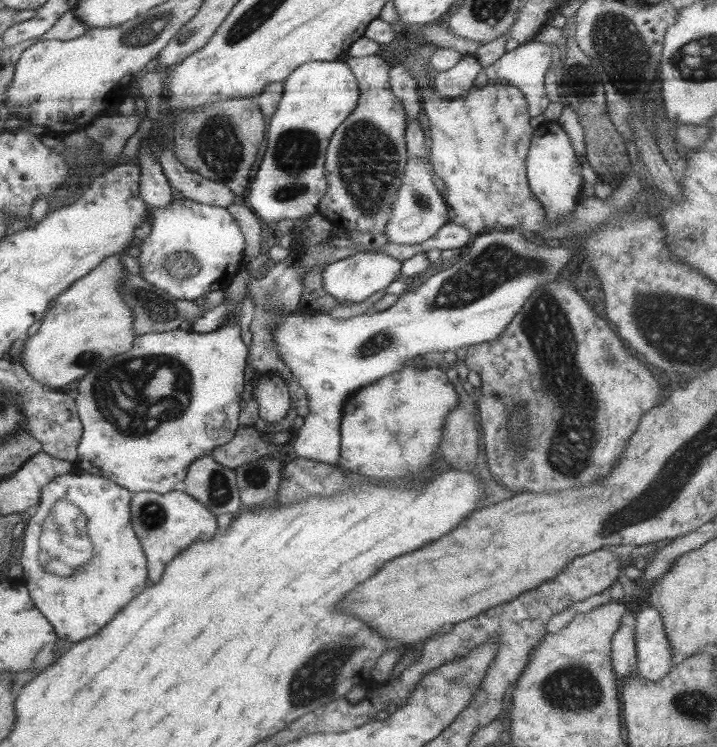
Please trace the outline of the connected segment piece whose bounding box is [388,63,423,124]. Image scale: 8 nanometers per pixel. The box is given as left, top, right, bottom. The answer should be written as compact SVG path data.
M395 63L388 77L388 85L390 85L392 93L402 101L407 113L407 123L415 122L419 118L418 115L423 110L423 107L418 95L418 83L416 83L414 75L410 73L410 69L406 65Z

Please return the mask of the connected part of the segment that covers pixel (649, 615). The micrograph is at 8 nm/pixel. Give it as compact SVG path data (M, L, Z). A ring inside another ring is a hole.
M649 606L639 608L635 614L636 624L636 675L658 681L671 671L674 660L673 647L664 631L660 612Z

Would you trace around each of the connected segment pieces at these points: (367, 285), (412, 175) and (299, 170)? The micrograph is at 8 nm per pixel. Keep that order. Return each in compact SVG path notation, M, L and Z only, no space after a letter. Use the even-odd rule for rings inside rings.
M374 247L354 252L352 256L330 263L322 269L322 286L338 304L358 304L370 298L376 292L385 290L396 280L397 272L401 273L401 262L380 252Z
M409 158L402 177L402 185L398 189L398 196L392 201L390 219L386 223L383 236L389 241L397 244L422 244L439 232L439 228L450 220L446 204L442 200L438 188L434 185L431 161L420 161Z
M310 61L294 69L283 82L282 97L268 126L268 150L258 172L247 189L248 204L266 223L284 218L296 220L316 214L320 198L326 194L326 150L334 130L356 109L359 100L358 82L350 67L340 61Z

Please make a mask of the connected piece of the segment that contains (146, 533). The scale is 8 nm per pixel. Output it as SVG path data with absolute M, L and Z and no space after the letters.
M173 490L164 494L158 494L156 491L135 492L129 507L132 528L146 555L147 578L155 584L160 581L164 567L172 561L172 558L194 541L212 539L218 528L217 516L186 491Z

